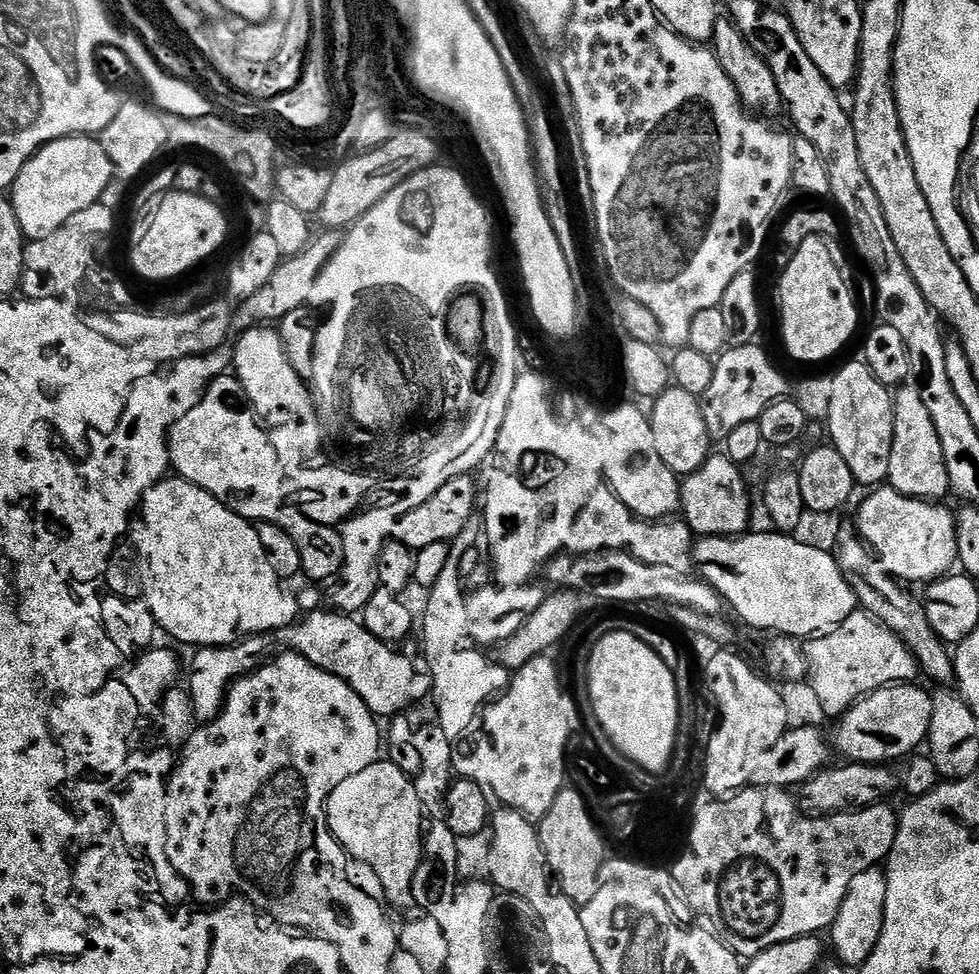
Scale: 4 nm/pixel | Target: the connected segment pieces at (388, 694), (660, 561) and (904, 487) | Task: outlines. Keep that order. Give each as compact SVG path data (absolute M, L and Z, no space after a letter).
M319 608L307 613L302 619L277 631L276 638L316 668L343 678L359 694L373 716L388 720L407 711L412 702L410 674L414 668L411 662L394 654L389 643L379 640L355 617L324 610Z
M601 486L588 496L586 503L576 518L572 539L575 551L625 551L640 562L647 565L666 566L675 572L687 573L692 566L691 546L694 542L694 533L682 520L668 525L662 522L650 525L633 515L628 507L607 486Z
M905 382L895 389L892 401L894 410L894 442L890 450L890 474L887 483L894 491L904 496L913 496L916 500L940 502L949 495L950 477L947 473L946 460L942 454L942 445L938 440L938 430L934 430L934 422L926 411L926 405L922 402L922 394L915 383Z

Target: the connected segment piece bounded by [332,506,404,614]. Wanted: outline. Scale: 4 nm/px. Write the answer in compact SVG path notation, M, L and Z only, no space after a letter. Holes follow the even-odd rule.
M374 506L363 512L348 518L340 528L344 552L344 564L340 573L340 581L342 580L342 582L332 596L337 605L335 607L346 614L356 614L363 611L375 594L378 587L375 574L377 560L386 542L393 540L404 544L404 536L400 536L400 524L404 524L402 517L393 520L392 526L390 526L390 516L386 510L381 511L377 506ZM388 532L392 533L392 537Z

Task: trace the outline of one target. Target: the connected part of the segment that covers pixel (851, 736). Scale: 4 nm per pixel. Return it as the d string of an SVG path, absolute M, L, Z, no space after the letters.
M915 683L893 684L871 692L857 704L853 704L843 716L839 717L836 728L835 751L844 755L845 761L853 764L891 765L892 760L903 761L925 743L932 721L932 696Z

